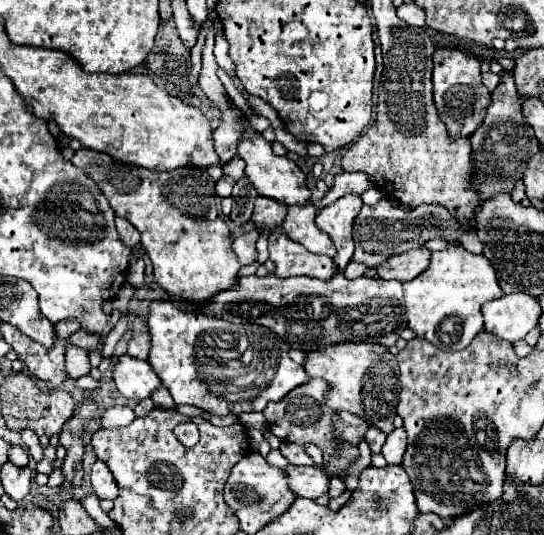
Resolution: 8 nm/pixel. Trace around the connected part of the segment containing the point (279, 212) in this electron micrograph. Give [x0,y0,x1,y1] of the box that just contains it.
[251,196,287,232]

